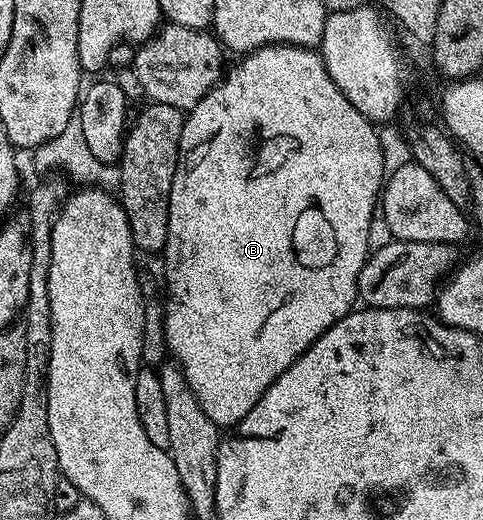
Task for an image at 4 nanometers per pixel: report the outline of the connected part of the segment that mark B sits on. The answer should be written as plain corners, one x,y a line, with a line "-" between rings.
269,44
266,48
257,48
254,52
244,55
240,60
243,60
240,64
235,64
232,68
230,65
229,71
223,79
207,93
201,102
197,102
194,108
186,113
179,143
179,161
177,162
177,170
173,174
173,186
169,190
167,235
163,241
161,253
163,268
167,271
167,300
165,299
163,313
166,351
170,353
174,363
178,364
185,374
185,380
189,382
189,386
193,386
193,394
197,394
197,402
201,402
201,408
205,410
205,414
209,414
209,418
213,418
213,422
223,430
238,425
239,421
245,418
245,414
249,414
249,410
253,410
253,406
257,406
257,402
265,394
265,390
269,390
269,386
273,386
273,382
278,376
285,374
285,370
289,370
289,366
293,366
293,362
297,362
297,358
301,358
305,354
305,350
309,350
309,346
313,346
313,342
317,342
317,338
321,338
321,334
325,334
325,330
332,328
338,320
345,318
356,307
359,294
359,275
363,269
363,263
366,262
369,255
367,243
369,242
370,220
372,214
377,211
377,201
380,199
385,183
379,128
369,118
365,118
365,114
361,114
361,110
357,110
357,106
353,106
353,102
349,102
349,98
345,98
345,94
341,94
337,82
333,82
333,78
329,78
329,70
323,65
323,57
318,51
299,48
296,44

